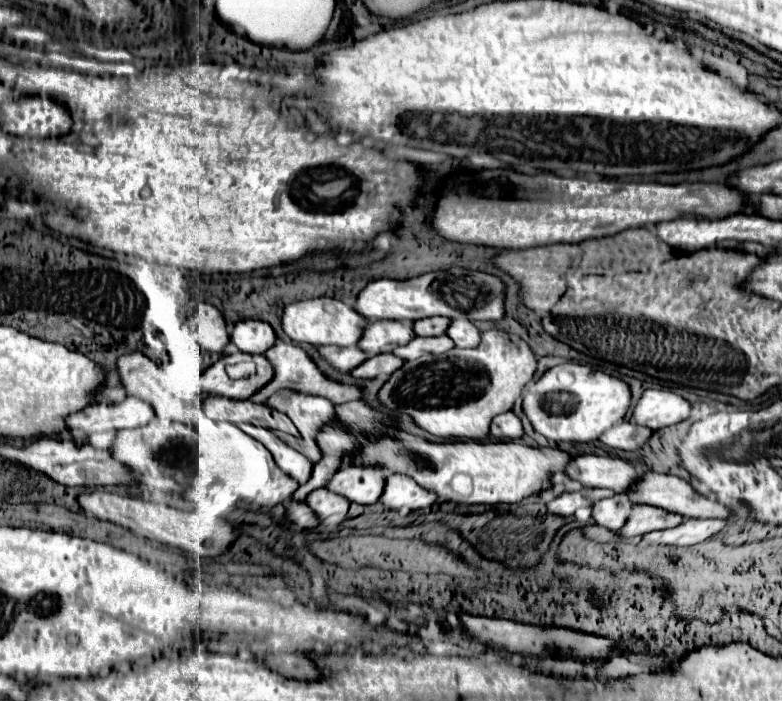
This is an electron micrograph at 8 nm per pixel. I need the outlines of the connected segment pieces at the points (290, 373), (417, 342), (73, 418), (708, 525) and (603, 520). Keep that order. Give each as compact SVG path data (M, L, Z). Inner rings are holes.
M276 341L276 345L270 347L264 355L266 355L266 359L274 365L276 373L274 373L274 379L250 399L250 401L254 401L254 403L262 403L262 405L264 405L274 393L278 393L278 391L282 391L282 389L290 389L290 391L298 391L298 393L306 393L306 395L318 395L318 397L324 397L324 399L332 401L334 405L362 399L362 387L360 387L360 385L338 383L338 381L322 375L320 369L316 367L316 363L310 359L310 355L308 355L302 347L298 347L298 345Z
M440 335L440 337L416 337L412 339L408 345L402 345L398 349L394 349L392 353L410 361L410 359L418 359L422 353L434 353L440 355L448 349L454 347L454 341L448 335Z
M126 397L120 403L94 403L94 405L82 409L78 413L72 413L66 423L68 423L68 427L72 431L82 431L82 445L90 443L92 447L108 451L112 455L111 448L118 429L136 429L136 427L142 427L152 417L154 417L152 405L148 405L146 401L142 401L138 397Z
M686 519L682 527L652 531L646 535L646 543L662 543L662 545L696 545L706 539L712 539L726 527L724 519Z
M614 495L612 499L604 499L596 507L592 507L592 517L598 525L618 531L626 523L630 509L632 501L626 495Z

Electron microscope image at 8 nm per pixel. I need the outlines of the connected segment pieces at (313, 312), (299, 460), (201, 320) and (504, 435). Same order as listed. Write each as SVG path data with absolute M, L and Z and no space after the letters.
M318 297L308 301L292 303L284 309L282 327L286 335L292 341L298 343L310 343L310 345L340 345L340 347L354 347L358 345L358 339L362 337L362 331L366 327L366 319L350 305L346 305L340 299L332 297Z
M240 423L238 425L244 433L248 433L250 437L258 439L272 455L274 455L274 461L278 463L278 467L282 471L286 471L290 477L294 477L298 483L304 483L308 477L310 477L310 467L312 467L312 461L308 457L304 457L302 453L294 451L292 447L288 447L282 439L278 439L272 431L268 429L262 429L262 427L254 427L254 425L246 425L246 423Z
M200 303L196 313L194 313L194 321L198 325L198 343L201 352L221 352L228 341L230 341L230 333L224 321L224 315L220 311L216 311L214 305L208 303Z
M512 411L498 415L492 421L490 435L496 437L496 439L502 439L502 441L506 441L506 439L520 439L524 435L524 427L522 427L520 417L514 415Z

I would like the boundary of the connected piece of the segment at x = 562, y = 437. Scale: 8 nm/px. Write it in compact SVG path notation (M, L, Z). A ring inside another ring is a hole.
M564 363L564 365L556 365L552 369L548 369L540 381L536 381L536 385L532 387L532 391L526 393L524 397L524 413L528 415L530 423L534 425L534 429L538 433L542 433L548 439L554 441L596 441L606 429L610 429L612 425L616 425L618 421L624 419L624 415L630 409L630 401L632 401L632 393L630 387L622 381L602 370L592 370L586 365L578 365L578 363Z

